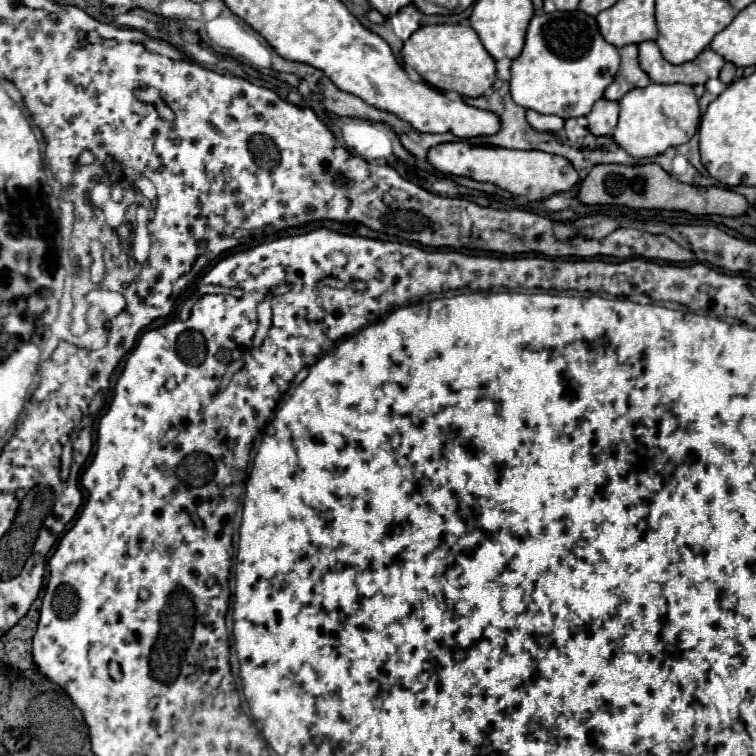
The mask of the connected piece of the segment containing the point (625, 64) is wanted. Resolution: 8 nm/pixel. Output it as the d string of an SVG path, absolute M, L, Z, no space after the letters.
M635 44L623 46L619 50L619 54L621 54L621 68L619 68L619 74L615 76L613 84L605 90L605 98L607 100L619 100L629 90L645 88L647 84L651 84L651 78L639 68L637 46Z

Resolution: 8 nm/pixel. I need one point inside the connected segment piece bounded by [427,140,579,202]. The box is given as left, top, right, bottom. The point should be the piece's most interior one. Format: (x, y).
(536, 175)

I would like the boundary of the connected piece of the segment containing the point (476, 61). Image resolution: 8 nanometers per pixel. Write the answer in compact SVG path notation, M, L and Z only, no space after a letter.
M461 24L421 26L405 42L401 58L405 66L413 68L433 88L447 92L455 90L467 98L483 96L485 92L491 90L495 82L495 60L483 48L477 32L471 26L461 26Z

